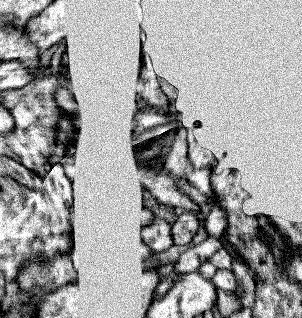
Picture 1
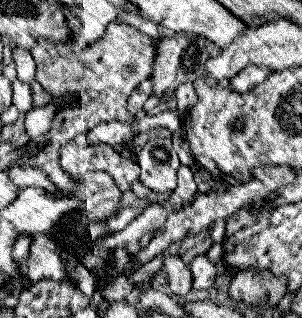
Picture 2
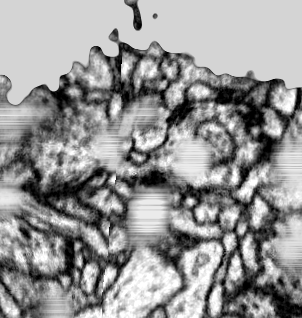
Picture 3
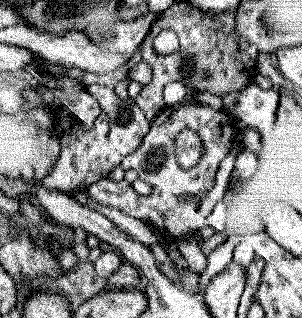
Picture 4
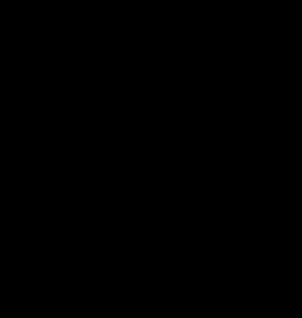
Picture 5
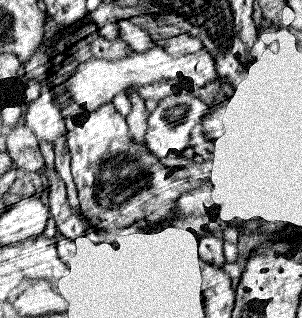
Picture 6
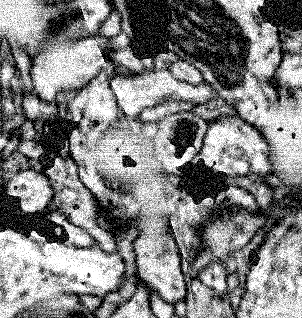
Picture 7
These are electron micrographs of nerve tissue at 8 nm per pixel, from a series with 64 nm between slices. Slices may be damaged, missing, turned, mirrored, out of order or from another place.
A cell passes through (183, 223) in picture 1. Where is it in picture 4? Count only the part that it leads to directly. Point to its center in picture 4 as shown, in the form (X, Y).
(126, 277)

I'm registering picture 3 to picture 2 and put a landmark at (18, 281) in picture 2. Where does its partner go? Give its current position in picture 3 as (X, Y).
(282, 285)

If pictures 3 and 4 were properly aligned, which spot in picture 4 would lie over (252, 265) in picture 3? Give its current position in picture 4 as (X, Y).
(269, 297)

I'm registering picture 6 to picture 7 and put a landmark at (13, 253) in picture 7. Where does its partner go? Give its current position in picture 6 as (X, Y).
(20, 267)

